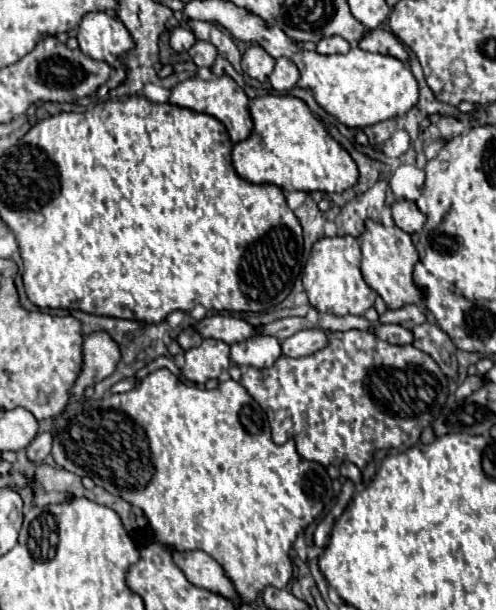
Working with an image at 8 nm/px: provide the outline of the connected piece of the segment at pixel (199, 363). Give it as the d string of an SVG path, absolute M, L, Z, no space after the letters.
M203 339L203 343L185 353L183 375L193 383L207 383L209 379L217 379L221 369L227 369L229 361L229 345L217 339Z

